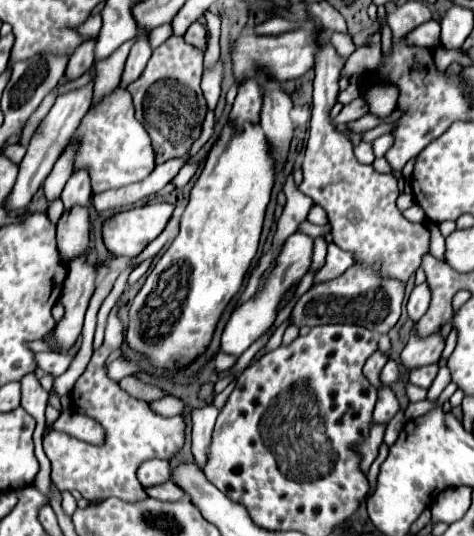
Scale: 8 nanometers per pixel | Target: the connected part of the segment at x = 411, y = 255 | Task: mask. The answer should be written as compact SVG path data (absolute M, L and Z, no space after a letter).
M324 29L320 31L320 43L322 43L320 57L316 57L316 69L314 69L316 79L314 79L314 105L312 105L310 137L308 137L306 153L304 153L304 161L302 161L304 179L302 179L298 189L326 211L328 223L332 225L334 243L344 251L352 251L354 261L360 261L360 263L382 261L384 275L390 275L390 277L400 279L400 281L408 281L408 277L414 275L416 269L422 265L422 257L430 251L430 231L424 223L412 223L400 215L400 211L396 207L396 197L400 195L398 185L396 185L396 177L382 175L372 165L360 163L354 155L354 145L350 141L350 133L338 131L338 127L334 125L330 111L336 105L336 95L340 89L338 79L340 79L340 71L344 67L344 61L336 55Z

